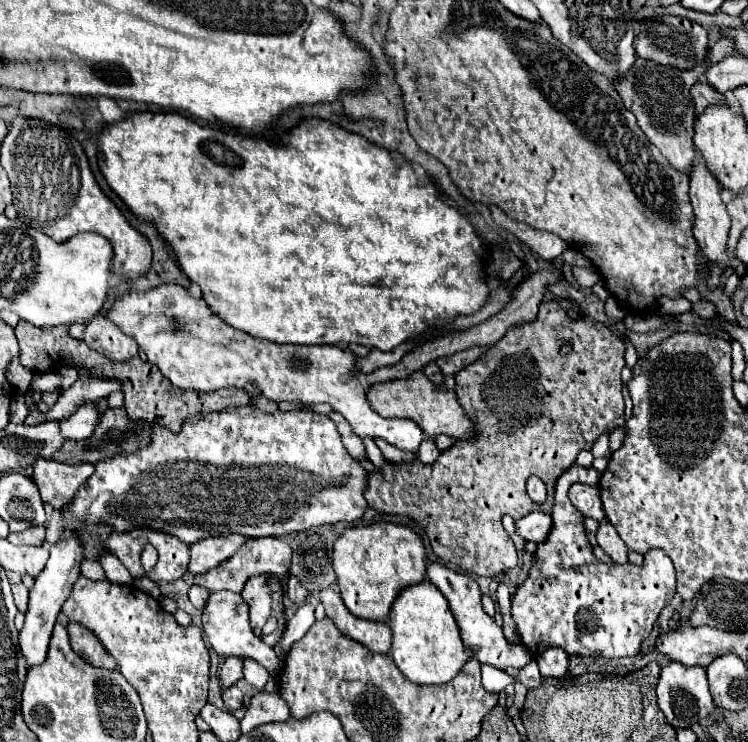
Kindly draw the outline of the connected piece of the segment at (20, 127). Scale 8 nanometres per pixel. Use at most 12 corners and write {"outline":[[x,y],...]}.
{"outline":[[16,115],[2,167],[24,225],[112,241],[136,279],[148,239],[104,195],[70,131]]}

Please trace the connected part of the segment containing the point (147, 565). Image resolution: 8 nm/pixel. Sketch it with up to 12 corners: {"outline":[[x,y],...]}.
{"outline":[[147,543],[141,554],[145,570],[152,569],[157,561],[157,552]]}

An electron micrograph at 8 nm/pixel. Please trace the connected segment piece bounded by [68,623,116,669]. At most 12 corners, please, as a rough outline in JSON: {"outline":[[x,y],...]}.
{"outline":[[68,623],[74,653],[94,667],[116,669],[102,643],[80,623]]}

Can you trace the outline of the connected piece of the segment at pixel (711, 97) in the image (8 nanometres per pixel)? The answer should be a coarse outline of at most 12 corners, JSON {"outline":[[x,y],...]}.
{"outline":[[708,83],[692,87],[696,111],[702,113],[712,103],[726,103],[722,93]]}

